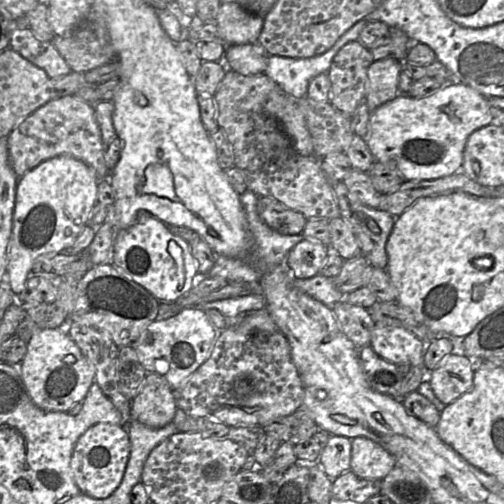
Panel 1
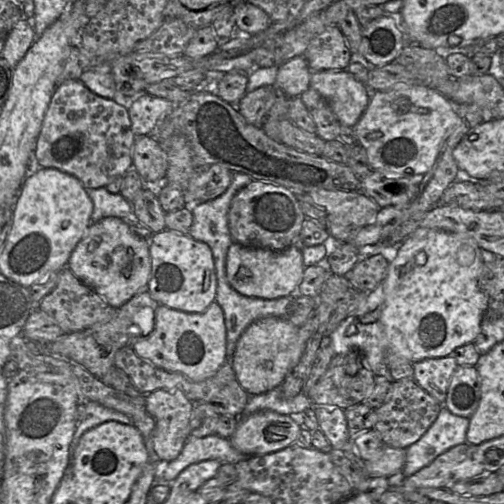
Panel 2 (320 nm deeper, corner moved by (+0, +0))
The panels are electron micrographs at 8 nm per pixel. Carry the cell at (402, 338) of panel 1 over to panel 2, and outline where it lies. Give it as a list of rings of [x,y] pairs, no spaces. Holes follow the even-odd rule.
[[[451,356],[427,358],[413,363],[413,378],[443,406],[450,379],[457,367],[458,364]]]

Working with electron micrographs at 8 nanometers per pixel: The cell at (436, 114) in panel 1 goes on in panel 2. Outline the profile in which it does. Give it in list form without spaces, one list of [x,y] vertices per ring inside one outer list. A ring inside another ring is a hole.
[[[398,83],[387,91],[370,91],[369,104],[353,129],[374,171],[407,177],[428,173],[443,142],[458,126],[459,116],[445,96],[427,87]]]

